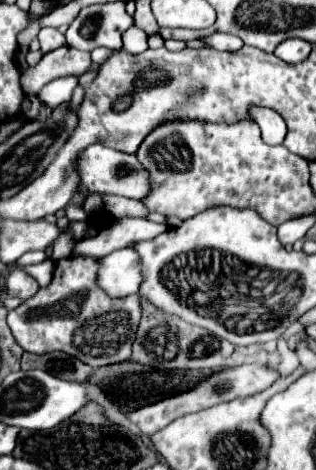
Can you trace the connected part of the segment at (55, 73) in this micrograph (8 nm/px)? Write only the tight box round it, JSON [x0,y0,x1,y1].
[22,46,92,94]

